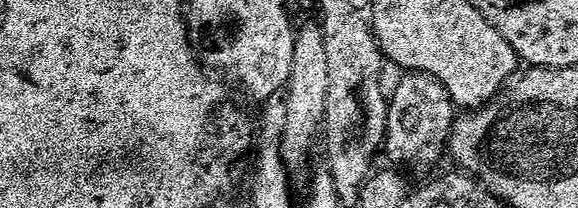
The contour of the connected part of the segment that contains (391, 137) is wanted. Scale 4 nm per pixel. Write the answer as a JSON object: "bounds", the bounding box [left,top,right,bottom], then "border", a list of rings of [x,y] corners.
{"bounds":[382,70,453,170],"border":[[[419,70],[403,72],[398,75],[399,83],[392,90],[389,90],[389,97],[386,99],[387,115],[385,116],[385,132],[383,133],[382,149],[400,167],[408,166],[411,170],[427,170],[439,157],[444,157],[447,136],[451,132],[453,121],[453,103],[451,97],[445,92],[445,88],[433,76],[422,74]]]}

